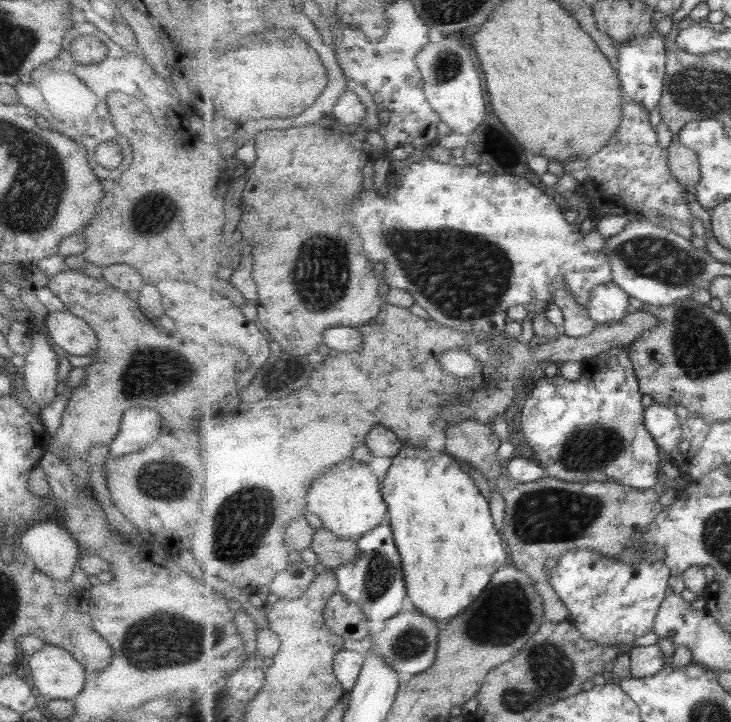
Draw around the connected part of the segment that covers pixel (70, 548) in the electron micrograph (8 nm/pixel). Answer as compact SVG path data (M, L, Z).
M42 518L25 532L19 532L20 549L36 570L57 581L69 581L82 556L77 542L65 529Z

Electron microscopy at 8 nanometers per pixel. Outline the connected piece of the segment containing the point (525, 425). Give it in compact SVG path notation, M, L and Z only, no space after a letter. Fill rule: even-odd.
M631 345L629 346L613 346L609 350L603 351L603 354L609 354L609 362L605 366L604 358L602 362L598 359L590 360L590 364L585 364L583 376L579 380L572 381L566 379L561 374L556 374L554 377L544 375L534 383L534 389L526 396L524 402L520 406L520 425L526 442L530 445L533 452L533 457L545 470L548 476L559 478L559 480L567 480L569 482L619 482L625 486L632 486L636 489L651 490L657 484L657 474L664 462L664 453L660 446L657 446L657 441L651 431L646 427L646 408L643 406L642 387L639 386L638 374L635 372L634 362L631 360L630 353Z

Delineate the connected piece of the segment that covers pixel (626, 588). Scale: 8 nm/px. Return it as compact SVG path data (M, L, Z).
M589 548L571 550L557 558L556 567L550 572L551 586L561 598L561 601L570 611L570 622L578 627L583 637L588 641L595 641L599 645L609 645L627 649L630 645L655 630L657 613L666 601L669 590L669 578L672 576L671 568L665 562L656 562L652 555L635 556L632 565L627 566L619 559L608 558Z

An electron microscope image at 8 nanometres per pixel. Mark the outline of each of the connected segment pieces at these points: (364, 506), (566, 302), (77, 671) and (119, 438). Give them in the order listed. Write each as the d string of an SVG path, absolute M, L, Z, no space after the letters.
M357 456L331 467L317 478L317 482L309 487L307 500L308 511L315 514L330 532L345 540L358 542L389 516L379 476L373 474L367 463L357 460Z
M559 277L555 284L551 285L551 298L565 316L565 324L561 328L563 334L571 338L583 338L590 336L595 330L597 322L591 318L589 309L579 304L579 301L567 291L569 281Z
M47 643L27 662L31 686L48 699L73 699L85 684L87 673L65 649Z
M135 405L127 408L121 415L120 429L108 444L111 458L137 452L151 442L164 430L163 422L155 409Z

